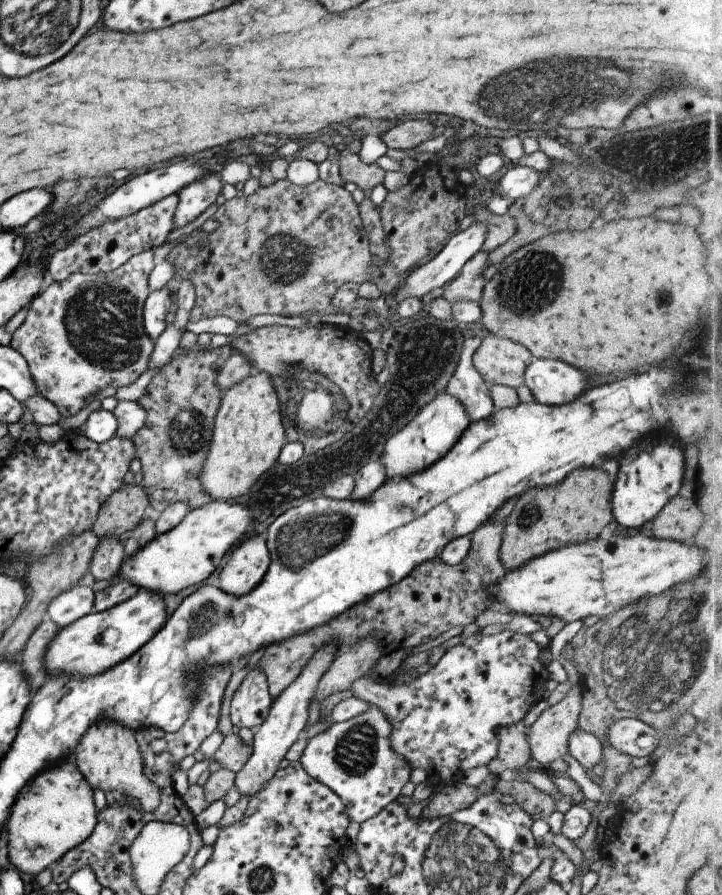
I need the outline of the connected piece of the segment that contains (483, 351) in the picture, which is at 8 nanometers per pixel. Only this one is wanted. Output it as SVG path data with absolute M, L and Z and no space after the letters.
M496 335L486 336L473 356L474 366L491 387L524 385L524 375L534 356L523 344Z

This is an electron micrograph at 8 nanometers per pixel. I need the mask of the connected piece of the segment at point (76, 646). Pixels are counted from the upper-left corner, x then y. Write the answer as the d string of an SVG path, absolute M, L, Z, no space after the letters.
M139 589L132 597L112 608L87 614L59 629L44 654L46 675L82 674L94 676L124 662L138 652L166 622L163 595Z

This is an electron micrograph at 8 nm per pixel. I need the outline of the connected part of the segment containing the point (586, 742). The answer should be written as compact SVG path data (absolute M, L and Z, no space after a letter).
M578 728L570 734L569 753L586 772L603 760L603 746L598 737Z

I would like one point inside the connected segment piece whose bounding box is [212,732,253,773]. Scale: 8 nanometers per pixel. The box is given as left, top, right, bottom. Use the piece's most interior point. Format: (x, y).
(232, 754)

